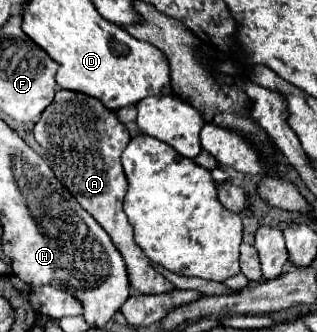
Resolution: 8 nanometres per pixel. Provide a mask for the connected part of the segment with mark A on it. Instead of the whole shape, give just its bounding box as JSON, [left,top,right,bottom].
[33,88,175,294]

